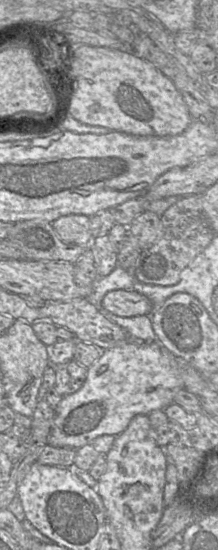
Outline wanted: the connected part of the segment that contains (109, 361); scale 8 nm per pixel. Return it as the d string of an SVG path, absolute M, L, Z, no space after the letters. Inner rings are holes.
M131 339L124 344L106 349L103 355L88 367L87 378L82 387L73 394L64 396L55 408L55 417L49 433L48 444L53 447L78 449L102 435L117 437L137 415L164 409L172 403L175 394L183 388L179 372L182 358L168 351L160 342L139 342Z

